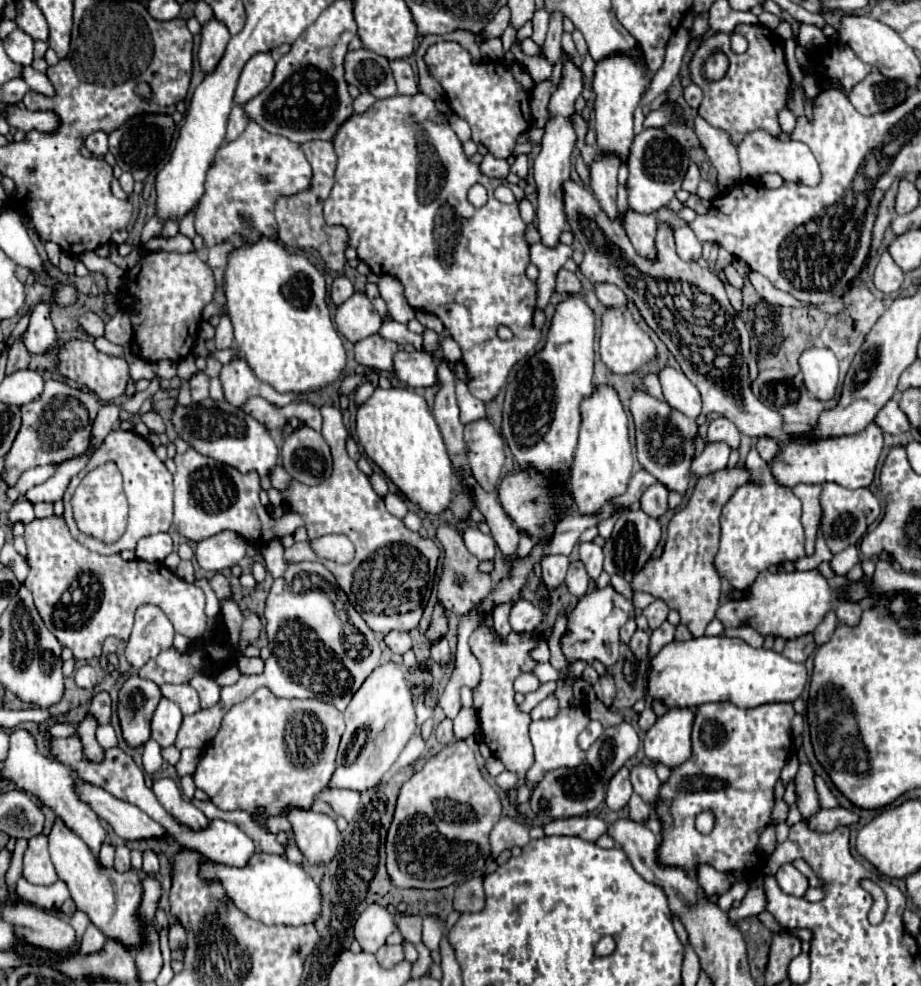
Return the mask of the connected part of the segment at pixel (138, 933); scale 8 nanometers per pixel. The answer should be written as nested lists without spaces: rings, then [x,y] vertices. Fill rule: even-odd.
[[[56,818],[48,836],[48,848],[52,862],[56,866],[58,878],[66,882],[72,900],[76,902],[78,910],[86,912],[90,920],[108,936],[126,946],[138,948],[144,934],[142,924],[138,920],[138,904],[142,900],[142,882],[136,870],[128,870],[124,874],[116,872],[114,868],[104,868],[98,864],[90,848],[60,820]]]

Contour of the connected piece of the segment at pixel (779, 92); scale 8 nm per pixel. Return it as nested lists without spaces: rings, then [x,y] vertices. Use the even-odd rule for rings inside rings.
[[[738,24],[734,32],[742,34],[748,40],[748,50],[744,54],[734,54],[730,50],[730,36],[720,32],[720,34],[710,36],[708,40],[702,40],[698,50],[690,58],[690,64],[688,64],[690,78],[704,92],[704,100],[698,108],[698,114],[714,128],[726,130],[730,134],[730,140],[734,146],[738,146],[744,140],[744,136],[754,130],[766,130],[774,138],[780,138],[782,130],[778,124],[778,114],[780,114],[780,110],[788,108],[790,92],[792,92],[792,78],[790,78],[786,62],[784,62],[784,40],[774,30],[770,30],[762,24],[754,24],[754,26]],[[714,50],[722,50],[730,58],[728,74],[716,82],[716,86],[718,86],[716,94],[730,102],[706,102],[706,86],[710,86],[710,84],[706,84],[706,80],[702,78],[700,64]]]

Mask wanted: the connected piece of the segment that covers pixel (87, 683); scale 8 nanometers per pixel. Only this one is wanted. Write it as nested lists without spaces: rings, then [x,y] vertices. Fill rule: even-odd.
[[[88,664],[78,666],[76,672],[74,672],[74,676],[76,676],[76,684],[78,684],[80,688],[94,688],[94,686],[96,686],[96,672],[94,672],[94,668],[88,666]]]

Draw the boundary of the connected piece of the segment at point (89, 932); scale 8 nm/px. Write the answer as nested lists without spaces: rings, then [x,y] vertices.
[[[88,924],[84,936],[82,936],[82,942],[80,942],[80,952],[82,954],[92,954],[92,952],[98,952],[102,950],[106,942],[106,936],[94,926],[94,924]]]

